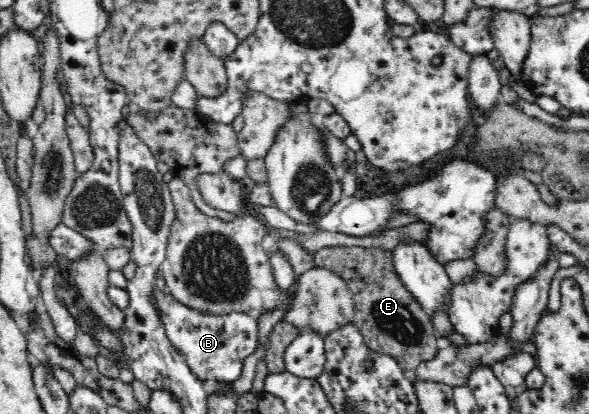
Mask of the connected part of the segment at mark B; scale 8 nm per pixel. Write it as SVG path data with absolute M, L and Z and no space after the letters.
M162 286L154 291L154 297L166 334L197 379L202 383L231 383L239 379L244 363L258 348L257 320L243 311L225 314L197 311L161 289Z

